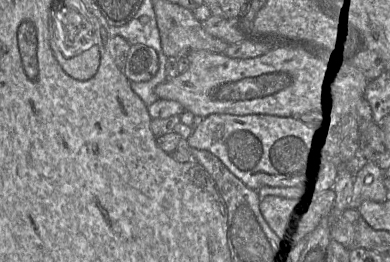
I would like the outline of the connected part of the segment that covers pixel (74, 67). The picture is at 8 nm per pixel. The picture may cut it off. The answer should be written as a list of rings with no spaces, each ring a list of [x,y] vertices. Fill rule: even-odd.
[[[53,24],[50,33],[50,47],[59,65],[67,75],[74,79],[86,81],[92,78],[99,68],[100,52],[96,45],[93,45],[75,57],[64,57],[55,43]]]

